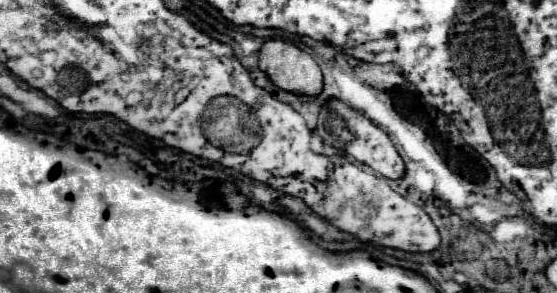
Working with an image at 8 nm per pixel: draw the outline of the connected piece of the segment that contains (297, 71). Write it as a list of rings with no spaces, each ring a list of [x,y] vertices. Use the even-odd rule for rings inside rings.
[[[266,40],[258,52],[260,70],[274,86],[292,94],[316,98],[322,92],[324,78],[314,58],[298,46],[284,40]]]

